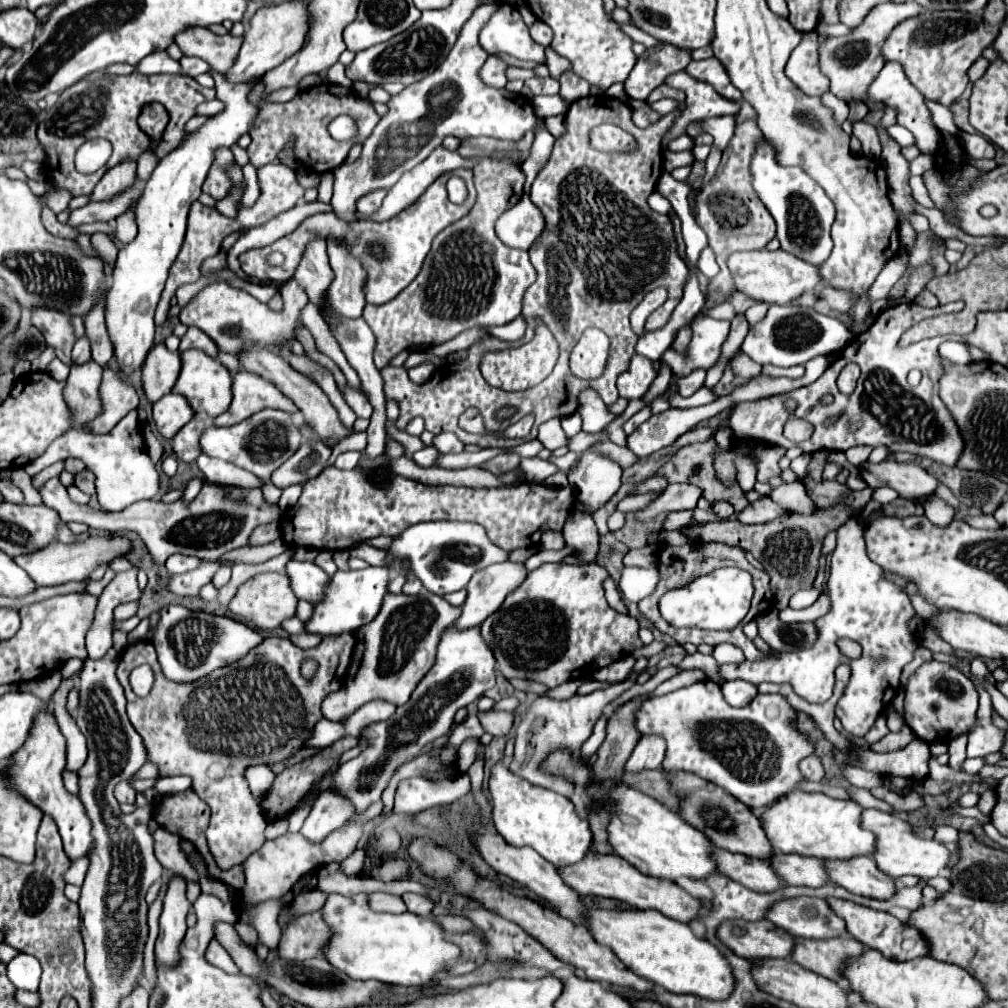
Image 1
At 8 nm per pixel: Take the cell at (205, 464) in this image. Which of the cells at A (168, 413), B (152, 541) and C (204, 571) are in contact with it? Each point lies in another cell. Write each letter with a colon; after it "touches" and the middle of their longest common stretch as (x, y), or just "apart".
A: apart
B: touches (250, 488)
C: apart

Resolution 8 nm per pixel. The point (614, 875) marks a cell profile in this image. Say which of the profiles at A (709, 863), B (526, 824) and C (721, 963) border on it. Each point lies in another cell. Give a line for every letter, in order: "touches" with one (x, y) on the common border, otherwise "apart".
A: touches (641, 871)
B: touches (575, 863)
C: touches (658, 912)

